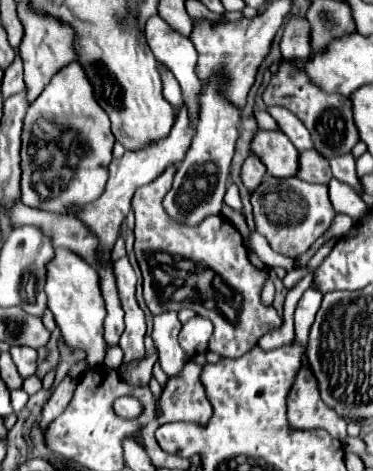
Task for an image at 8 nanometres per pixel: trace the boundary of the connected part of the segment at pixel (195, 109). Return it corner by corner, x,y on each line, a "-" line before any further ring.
151,16
151,18
147,20
147,24
145,24
145,40
147,40
147,44
149,44
151,52
153,52
153,56
157,58
157,62
163,64
163,66
167,66
167,68
175,74
175,78
177,78
177,82
179,82
179,86
181,86
183,98
185,98
185,106
187,106
187,110
191,112
191,120
193,120
193,122
191,122
191,130
195,132
197,122
199,122
197,116
199,116
199,90
201,90
201,84
199,84
199,78
195,76
197,50
195,50
193,42
191,42
189,38
181,36
179,32
175,32
161,16

